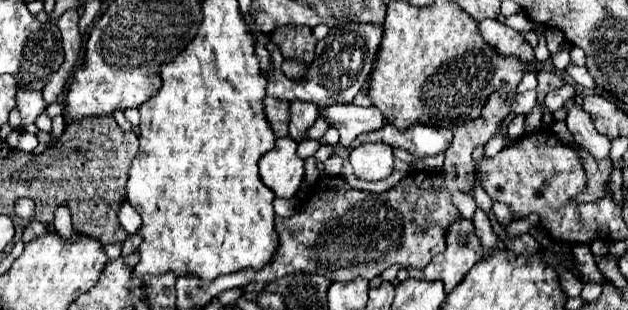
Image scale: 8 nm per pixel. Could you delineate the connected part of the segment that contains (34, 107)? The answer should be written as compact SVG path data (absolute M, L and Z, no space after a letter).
M19 88L17 90L17 108L21 110L21 124L29 124L35 122L35 118L45 112L45 100L43 100L43 92L41 90L33 90L33 88Z

